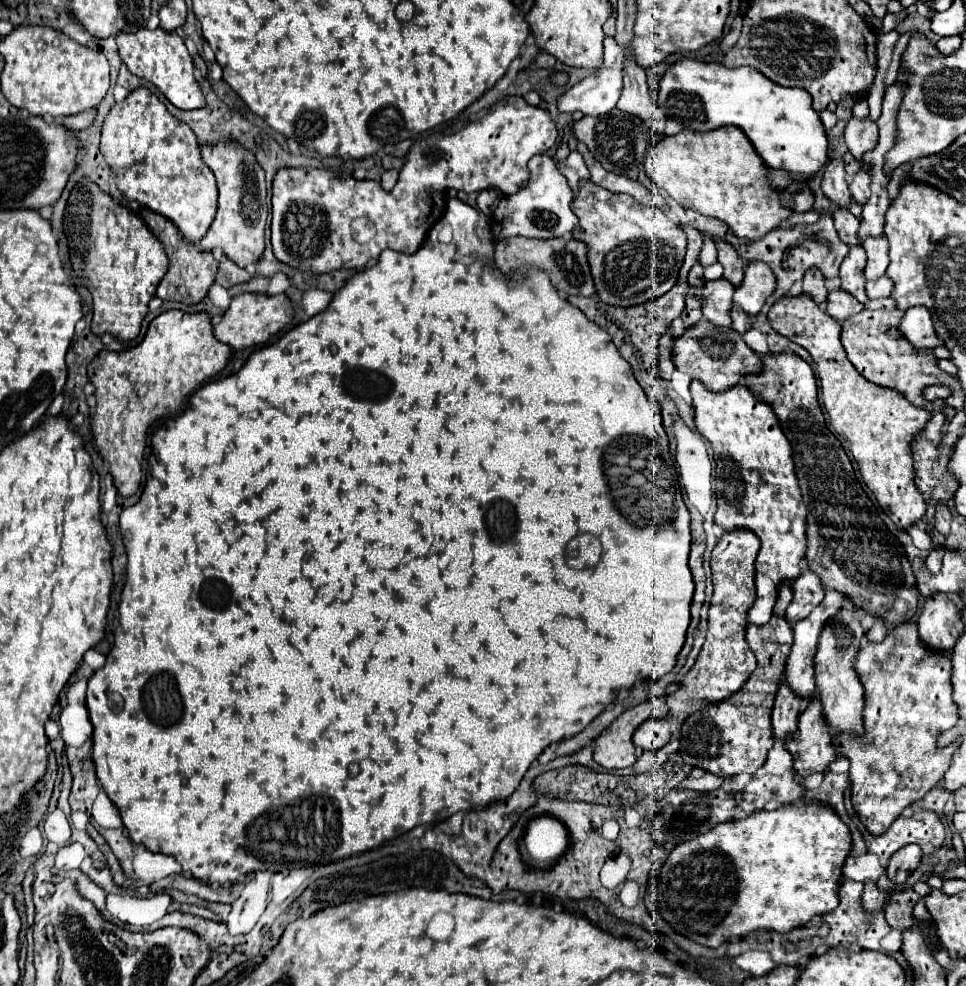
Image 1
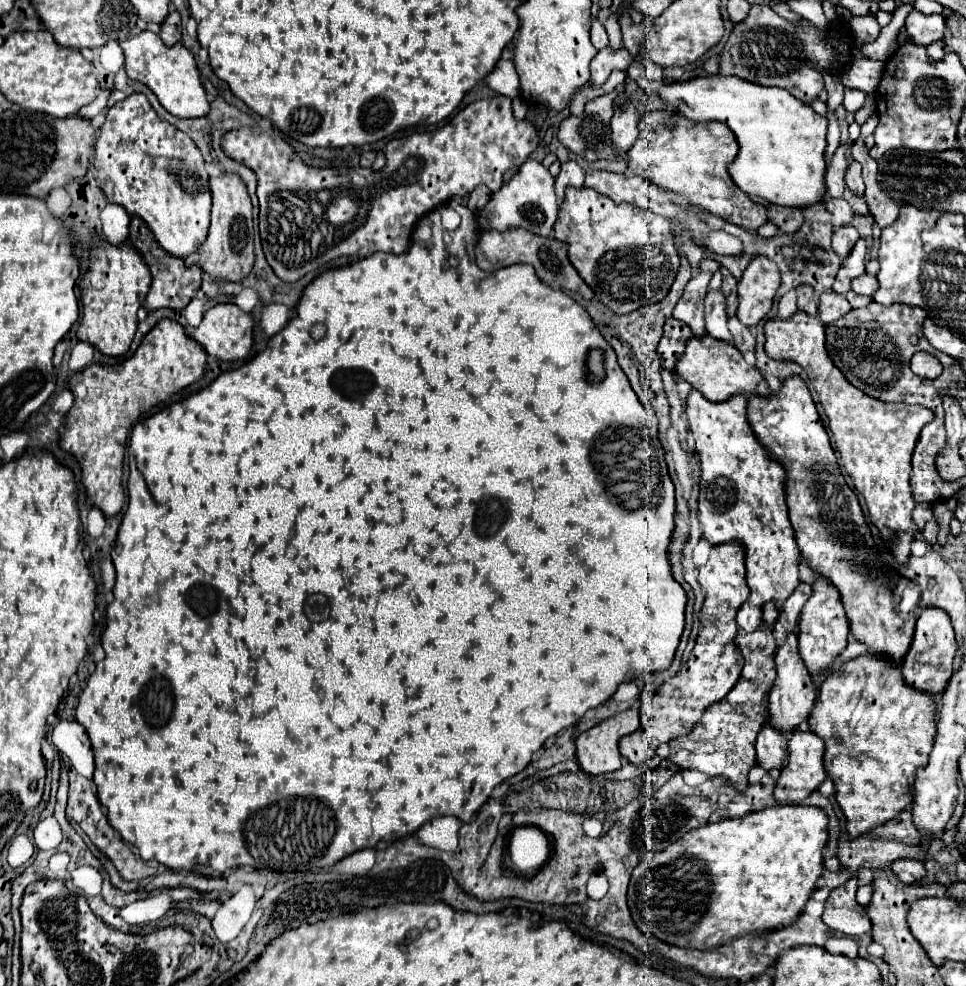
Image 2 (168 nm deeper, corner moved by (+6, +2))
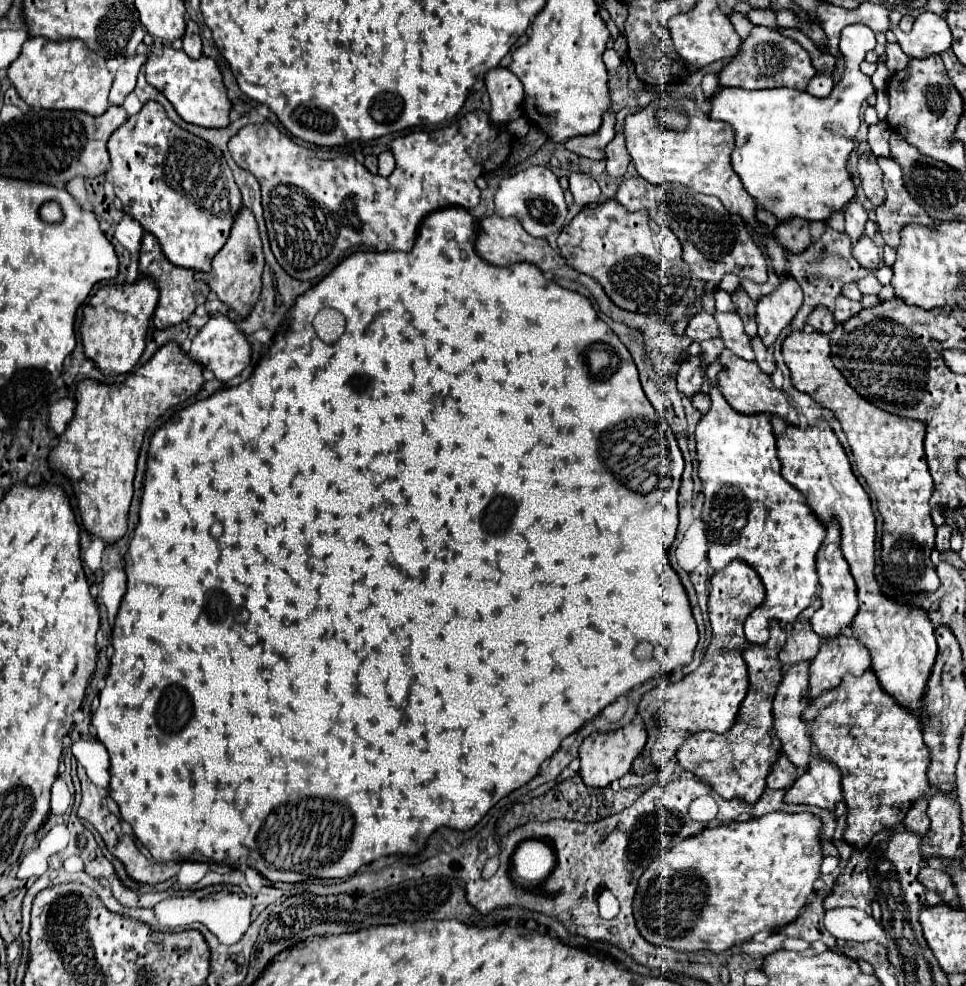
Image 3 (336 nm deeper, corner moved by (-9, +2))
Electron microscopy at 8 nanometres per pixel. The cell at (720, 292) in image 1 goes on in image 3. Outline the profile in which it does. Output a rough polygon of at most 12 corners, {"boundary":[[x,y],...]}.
{"boundary":[[715,313],[725,347],[755,361],[737,313]]}

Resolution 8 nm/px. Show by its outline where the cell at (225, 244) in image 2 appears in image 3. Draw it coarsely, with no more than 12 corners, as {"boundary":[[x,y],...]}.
{"boundary":[[243,207],[213,259],[209,285],[237,319],[261,293],[263,249]]}

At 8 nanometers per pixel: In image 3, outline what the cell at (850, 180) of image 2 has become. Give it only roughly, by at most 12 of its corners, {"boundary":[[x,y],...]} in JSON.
{"boundary":[[871,151],[859,157],[861,187],[873,205],[887,197],[883,171]]}

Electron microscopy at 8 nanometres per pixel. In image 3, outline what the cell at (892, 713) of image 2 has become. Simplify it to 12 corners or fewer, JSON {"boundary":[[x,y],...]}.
{"boundary":[[875,673],[803,711],[861,851],[927,789],[921,723]]}

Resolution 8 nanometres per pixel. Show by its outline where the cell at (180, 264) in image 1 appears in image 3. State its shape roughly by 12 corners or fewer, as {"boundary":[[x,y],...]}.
{"boundary":[[143,235],[139,277],[155,281],[155,329],[187,321],[209,287]]}

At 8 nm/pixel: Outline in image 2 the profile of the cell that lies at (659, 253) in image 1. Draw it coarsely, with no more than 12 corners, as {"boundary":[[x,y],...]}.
{"boundary":[[568,187],[554,239],[614,313],[664,299],[668,219]]}

